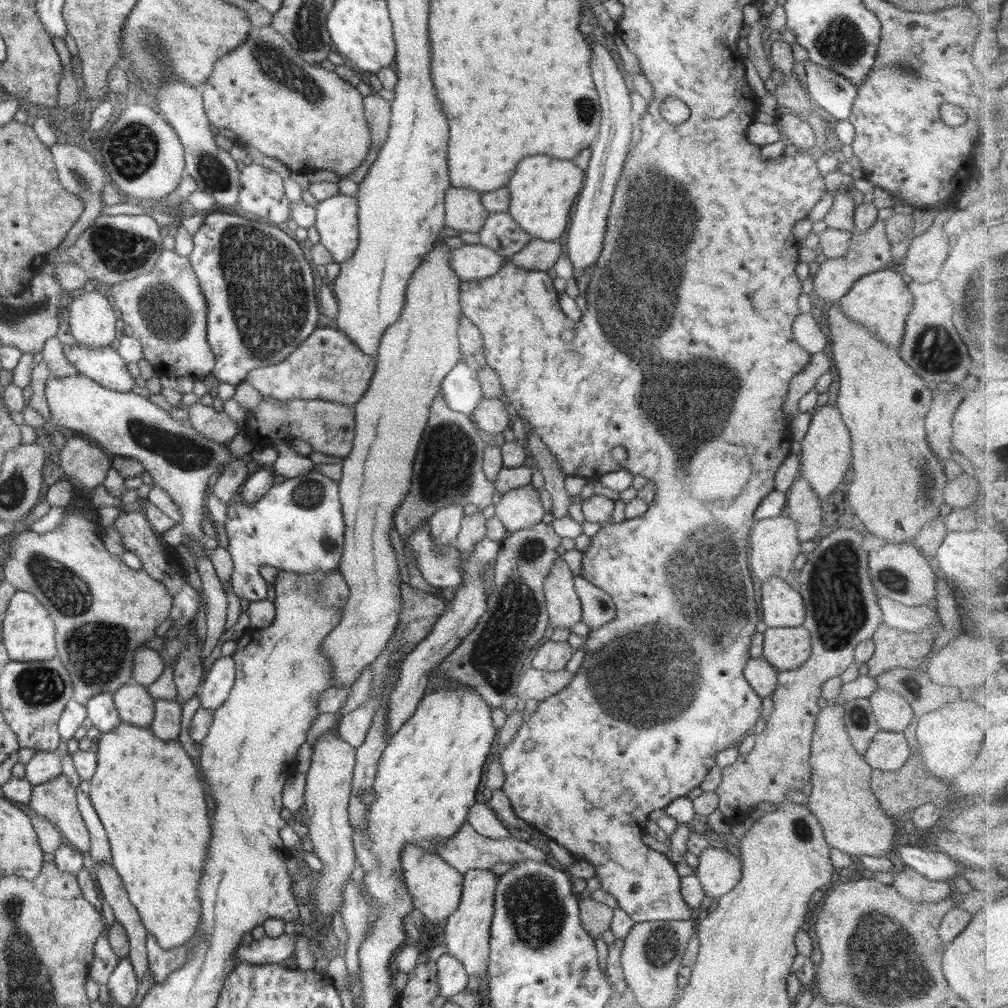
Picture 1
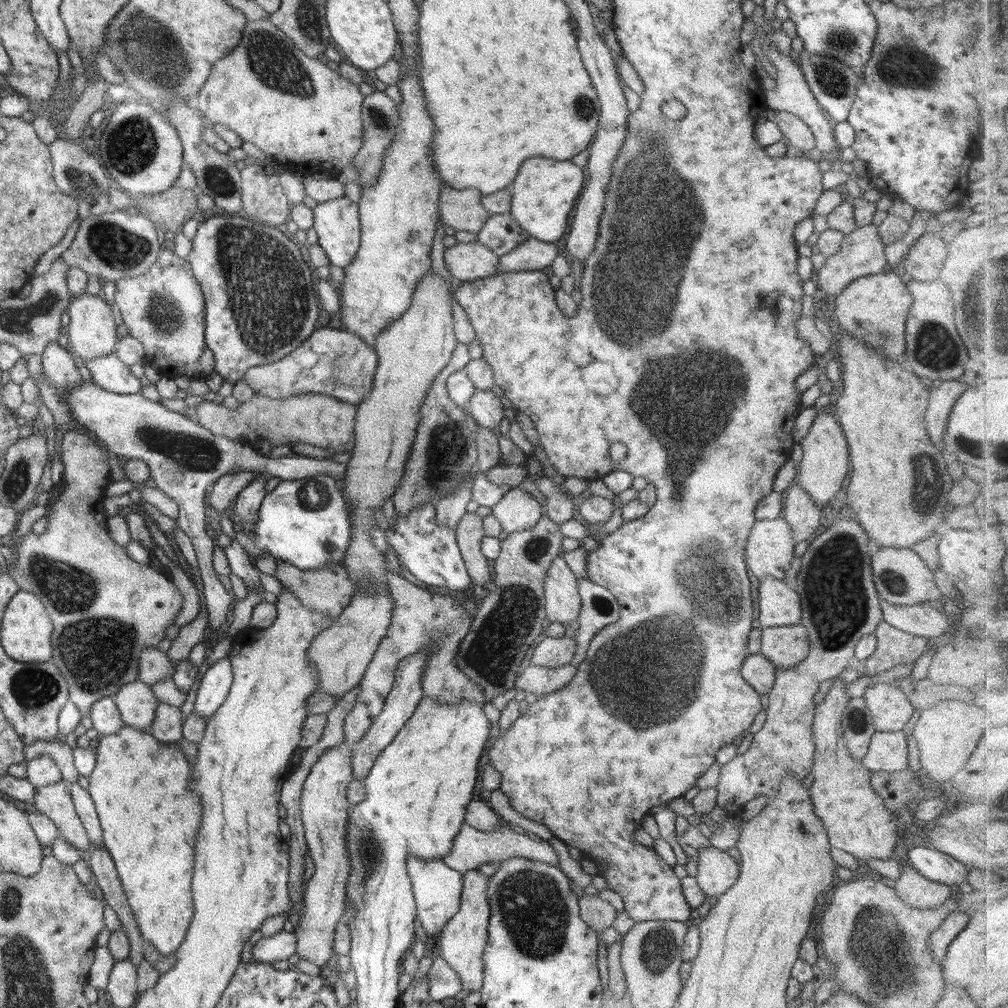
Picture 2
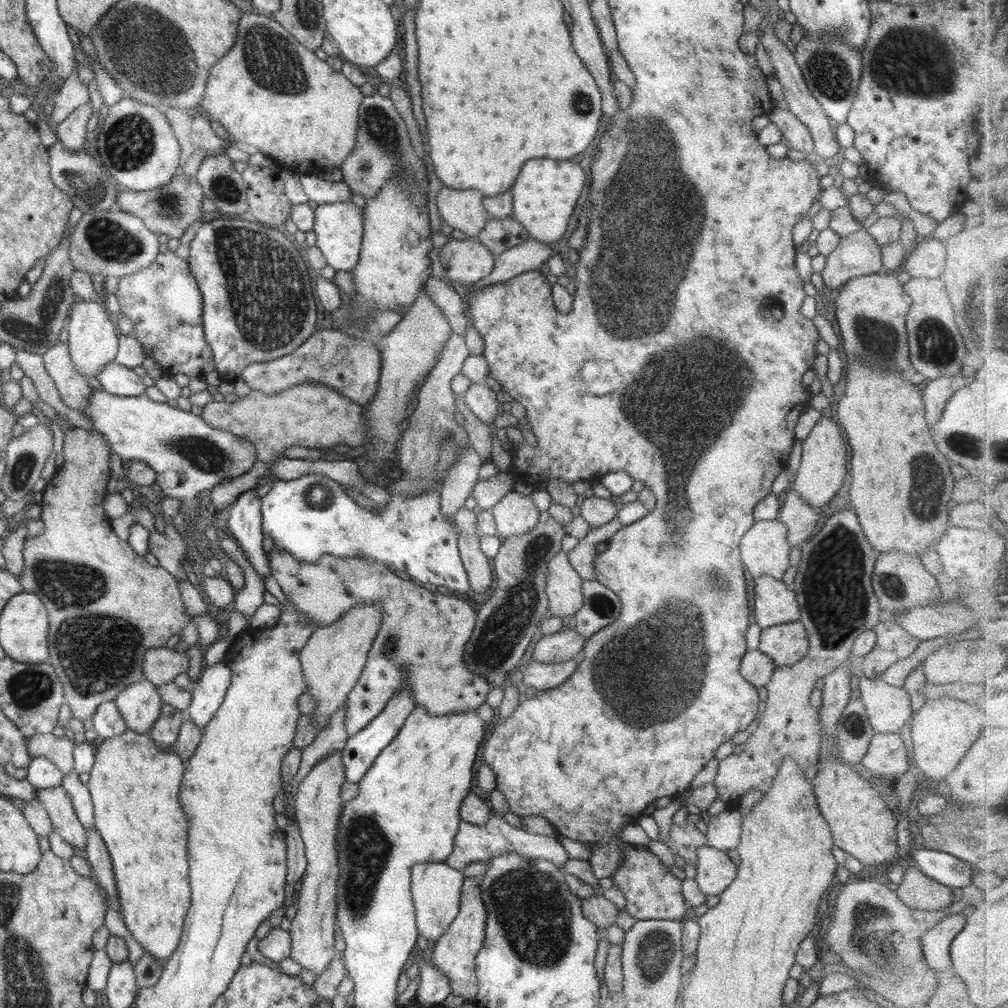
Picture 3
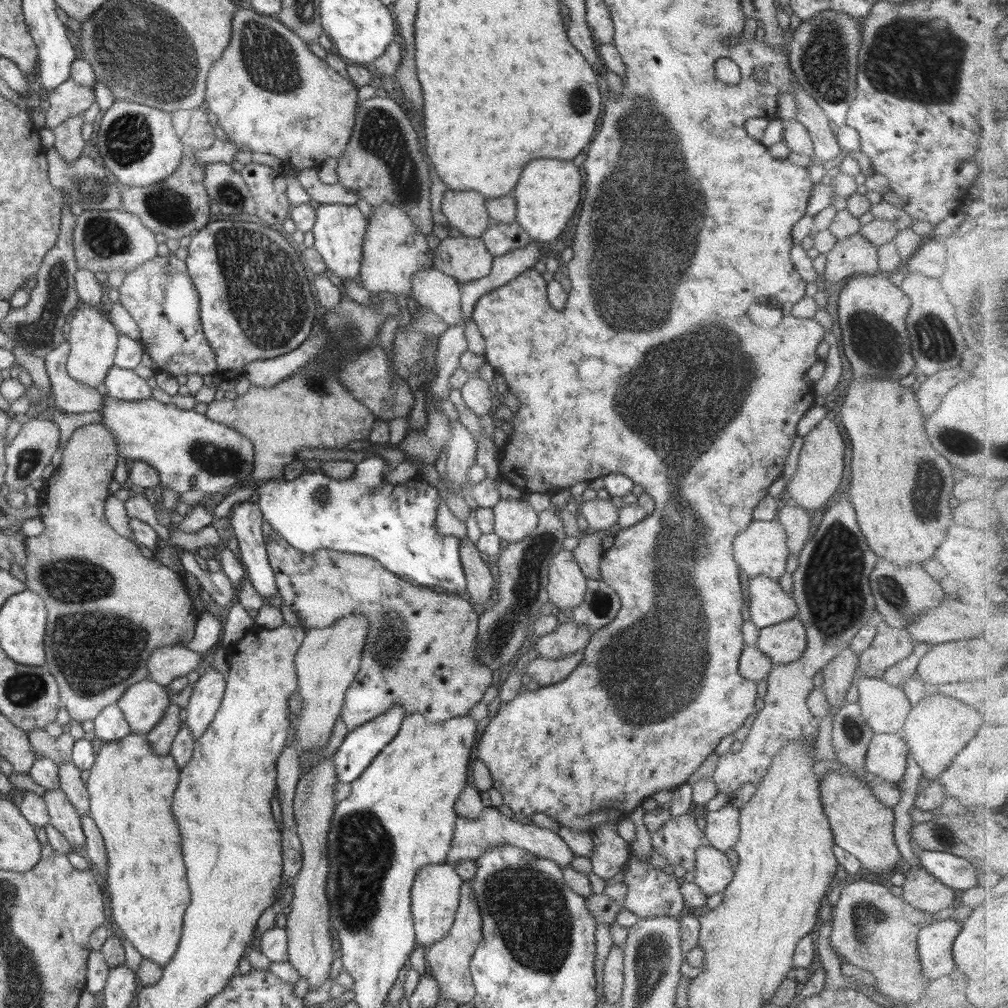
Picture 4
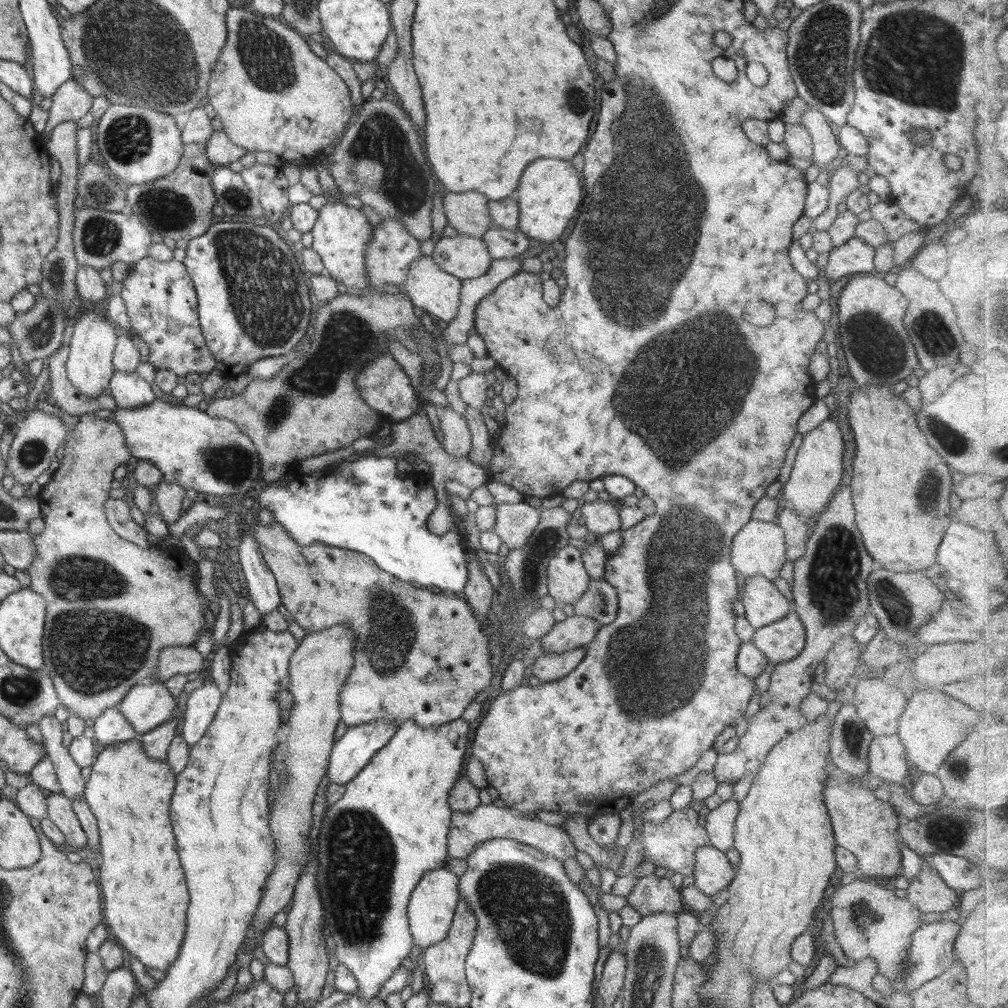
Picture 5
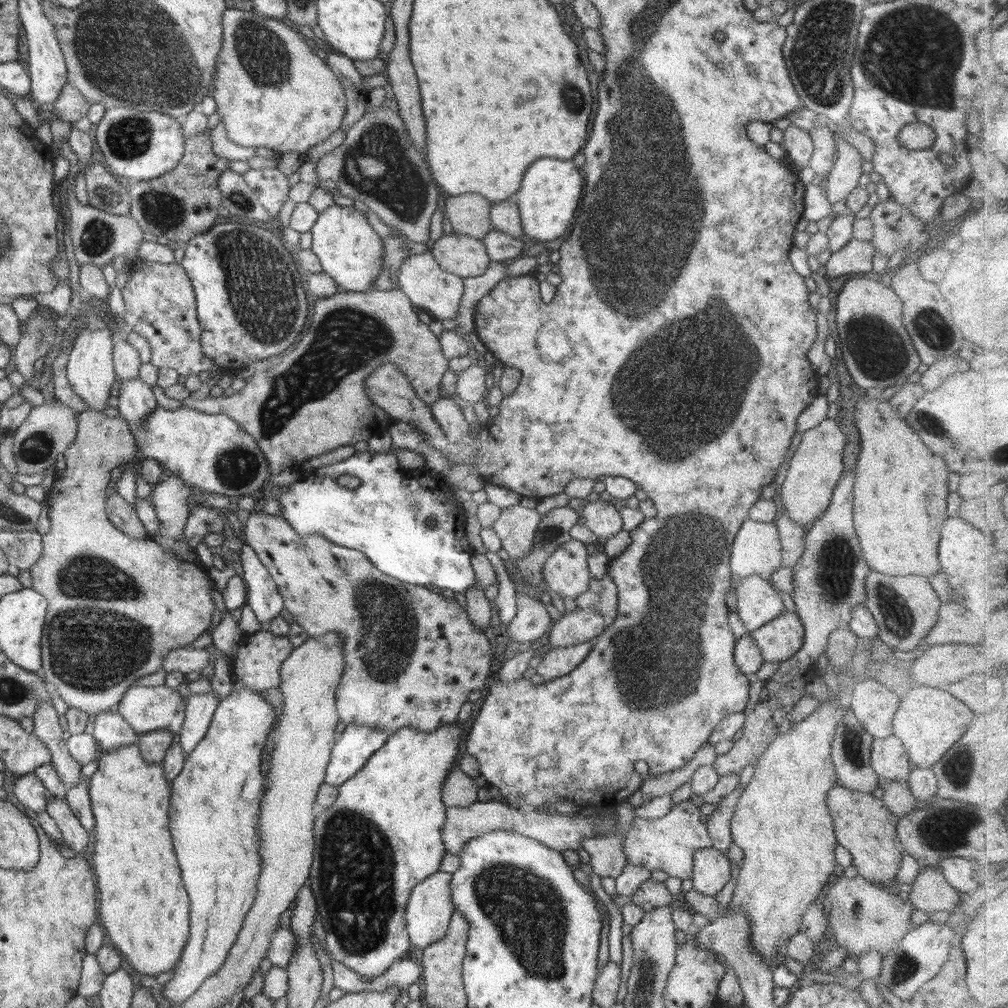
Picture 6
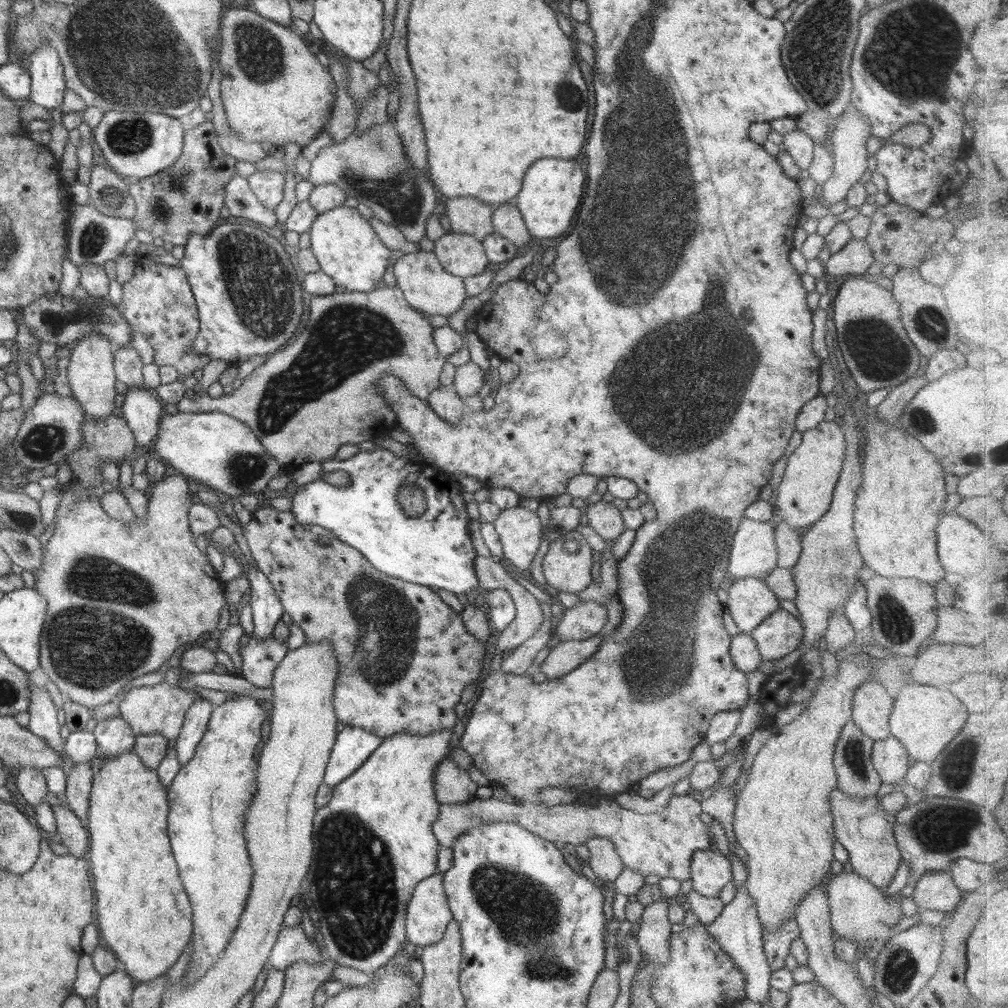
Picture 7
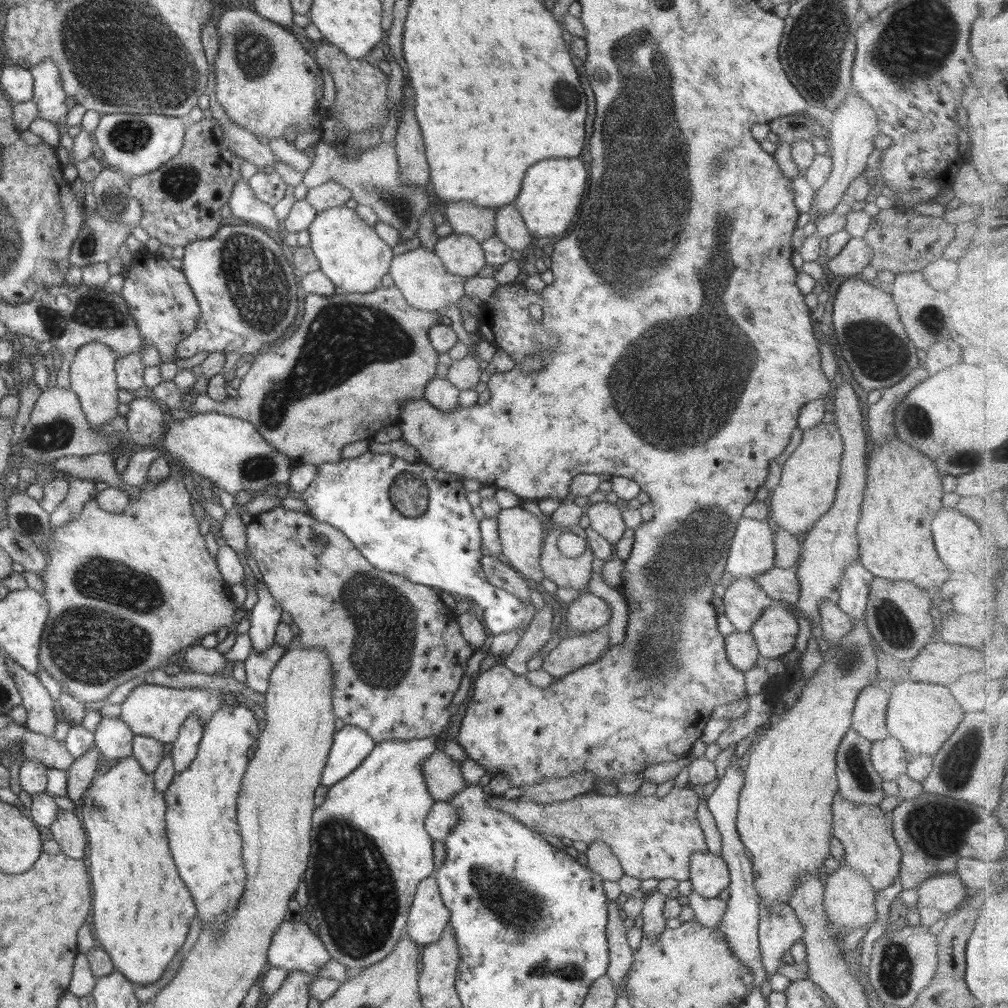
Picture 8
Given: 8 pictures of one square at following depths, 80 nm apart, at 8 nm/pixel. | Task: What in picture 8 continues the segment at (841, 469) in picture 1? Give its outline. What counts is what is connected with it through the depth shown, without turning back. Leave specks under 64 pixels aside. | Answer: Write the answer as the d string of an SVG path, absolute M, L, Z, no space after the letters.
M822 420L814 428L803 431L800 446L786 460L780 484L771 493L769 521L774 527L782 527L793 535L808 532L832 508L842 452L842 438L836 424L826 424Z

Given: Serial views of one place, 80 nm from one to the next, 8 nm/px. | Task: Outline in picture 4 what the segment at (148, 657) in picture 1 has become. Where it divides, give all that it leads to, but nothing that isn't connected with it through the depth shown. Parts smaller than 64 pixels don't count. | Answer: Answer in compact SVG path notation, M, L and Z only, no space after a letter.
M178 644L155 648L147 660L147 669L152 681L166 687L175 678L199 670L201 664L200 653Z

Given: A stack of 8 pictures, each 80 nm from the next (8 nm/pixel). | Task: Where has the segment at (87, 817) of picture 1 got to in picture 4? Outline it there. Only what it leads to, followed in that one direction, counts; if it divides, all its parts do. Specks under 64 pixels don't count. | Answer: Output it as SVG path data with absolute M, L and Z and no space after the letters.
M72 762L58 764L60 789L68 797L78 814L89 814L89 794L86 783L80 777L81 770Z

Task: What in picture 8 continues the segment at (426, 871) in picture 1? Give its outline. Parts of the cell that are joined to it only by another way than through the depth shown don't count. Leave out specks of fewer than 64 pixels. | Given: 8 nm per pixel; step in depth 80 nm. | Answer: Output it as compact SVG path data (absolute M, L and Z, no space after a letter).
M436 875L418 883L405 931L420 946L436 943L449 924L450 911L444 906Z

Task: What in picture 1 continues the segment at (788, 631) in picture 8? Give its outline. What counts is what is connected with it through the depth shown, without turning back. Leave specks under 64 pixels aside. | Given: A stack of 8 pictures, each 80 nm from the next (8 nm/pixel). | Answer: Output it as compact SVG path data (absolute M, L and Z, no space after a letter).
M802 625L768 627L763 633L763 658L784 673L800 668L811 655L811 636Z

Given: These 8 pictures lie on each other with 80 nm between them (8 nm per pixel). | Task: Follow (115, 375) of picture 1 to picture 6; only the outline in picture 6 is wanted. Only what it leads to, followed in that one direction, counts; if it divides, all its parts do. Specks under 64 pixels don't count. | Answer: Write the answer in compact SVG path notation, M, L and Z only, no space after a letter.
M139 378L116 381L120 416L139 429L145 418L158 406L152 387Z

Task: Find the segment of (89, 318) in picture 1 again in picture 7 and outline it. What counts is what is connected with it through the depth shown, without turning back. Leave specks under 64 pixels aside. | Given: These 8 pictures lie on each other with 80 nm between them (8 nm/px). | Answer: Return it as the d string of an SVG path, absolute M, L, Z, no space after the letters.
M88 334L83 339L76 341L76 346L69 356L67 377L75 398L86 414L104 418L113 414L116 407L115 396L118 391L118 380L113 365L115 346L104 335Z

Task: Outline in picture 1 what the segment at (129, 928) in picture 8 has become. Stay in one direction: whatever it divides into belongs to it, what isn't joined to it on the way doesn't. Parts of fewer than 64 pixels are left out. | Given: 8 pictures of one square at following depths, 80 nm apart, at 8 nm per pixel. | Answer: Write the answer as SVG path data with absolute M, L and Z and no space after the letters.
M124 722L111 731L101 734L100 739L98 739L97 767L94 776L90 779L89 797L102 821L103 827L108 832L107 837L110 840L109 845L113 860L112 865L120 875L130 902L137 908L144 929L149 935L154 936L160 948L164 948L164 950L171 950L186 944L186 942L194 937L194 933L198 929L198 922L200 921L201 902L197 888L202 871L204 870L204 858L206 858L206 848L208 848L208 840L210 840L211 822L210 818L208 818L208 808L206 808L204 796L202 796L205 793L202 792L200 780L196 780L196 778L198 778L198 771L196 771L192 759L184 751L178 739L160 740L151 729Z

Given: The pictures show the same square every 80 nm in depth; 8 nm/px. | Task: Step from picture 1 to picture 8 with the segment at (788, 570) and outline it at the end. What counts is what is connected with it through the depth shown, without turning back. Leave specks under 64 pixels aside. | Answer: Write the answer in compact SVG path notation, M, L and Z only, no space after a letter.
M743 517L735 530L725 569L736 578L756 579L774 567L774 531L770 521Z

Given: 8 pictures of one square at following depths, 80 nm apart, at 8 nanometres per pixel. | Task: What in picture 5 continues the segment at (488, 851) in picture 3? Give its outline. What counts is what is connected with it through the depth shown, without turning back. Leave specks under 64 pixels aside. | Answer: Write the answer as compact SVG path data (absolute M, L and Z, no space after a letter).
M501 803L479 804L469 812L452 811L447 837L448 856L460 859L468 858L477 844L482 844L493 837L518 840L522 844L538 848L562 862L574 857L577 852L577 848L570 835L563 829L563 825L546 824L533 815L517 813Z

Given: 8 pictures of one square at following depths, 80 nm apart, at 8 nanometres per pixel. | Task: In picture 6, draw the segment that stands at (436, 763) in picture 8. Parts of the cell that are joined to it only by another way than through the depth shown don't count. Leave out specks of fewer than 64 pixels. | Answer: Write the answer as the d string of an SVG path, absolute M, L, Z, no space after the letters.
M454 767L442 787L442 800L447 807L466 807L477 802L479 787L458 767Z

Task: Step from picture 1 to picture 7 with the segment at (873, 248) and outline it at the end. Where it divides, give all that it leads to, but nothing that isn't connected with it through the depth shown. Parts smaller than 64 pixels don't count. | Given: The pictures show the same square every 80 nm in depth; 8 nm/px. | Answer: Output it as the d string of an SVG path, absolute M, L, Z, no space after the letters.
M851 239L838 252L826 260L826 276L863 276L873 263L871 246L865 240Z

